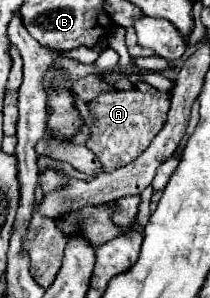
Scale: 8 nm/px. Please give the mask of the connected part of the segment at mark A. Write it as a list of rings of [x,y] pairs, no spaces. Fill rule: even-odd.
[[[138,89],[104,93],[96,101],[92,101],[90,111],[94,111],[98,121],[90,127],[92,135],[86,147],[92,149],[92,153],[100,159],[102,171],[110,173],[118,167],[124,167],[130,161],[134,161],[142,151],[146,151],[146,147],[164,127],[168,117],[168,107],[170,107],[168,93],[142,93]],[[98,137],[108,137],[108,139],[98,141]]]

